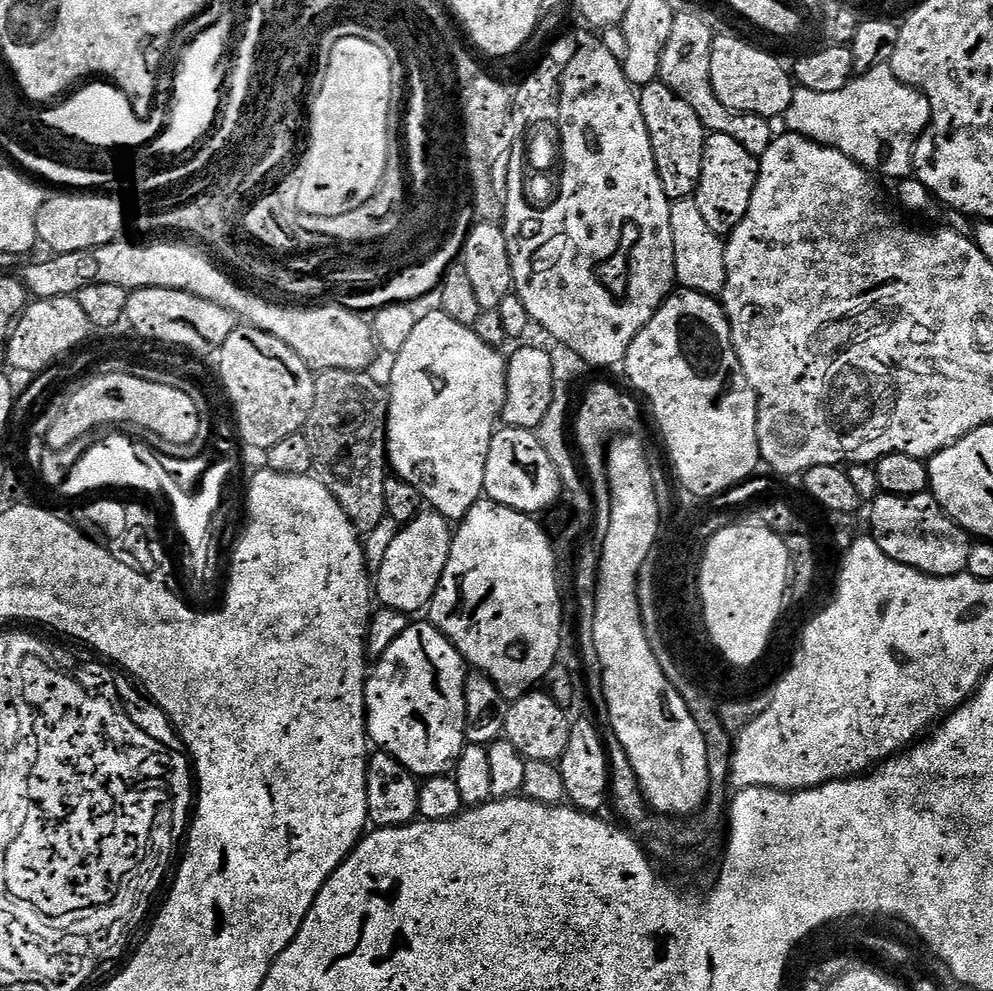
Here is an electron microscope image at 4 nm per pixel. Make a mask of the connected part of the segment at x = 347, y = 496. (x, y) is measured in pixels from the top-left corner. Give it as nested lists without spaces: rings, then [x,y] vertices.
[[[326,370],[316,376],[314,408],[303,433],[308,437],[313,468],[317,480],[321,480],[338,498],[342,510],[350,518],[357,532],[367,534],[386,520],[386,482],[390,475],[388,462],[388,390],[372,377],[371,371]]]

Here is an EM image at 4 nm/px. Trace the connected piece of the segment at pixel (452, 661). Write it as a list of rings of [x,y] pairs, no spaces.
[[[416,622],[409,623],[408,629],[400,635],[398,642],[394,642],[394,646],[390,646],[390,650],[386,650],[386,654],[382,654],[382,658],[375,661],[374,667],[371,669],[368,677],[368,685],[364,688],[364,701],[366,702],[366,710],[368,711],[369,741],[371,741],[375,747],[377,744],[377,746],[380,747],[377,749],[379,749],[381,753],[393,756],[398,763],[402,766],[406,766],[406,770],[410,770],[413,776],[417,778],[447,776],[455,769],[458,758],[462,754],[462,750],[466,743],[464,731],[468,725],[466,722],[466,698],[464,697],[466,661],[454,645],[451,644],[432,623],[423,623],[424,624],[416,624]]]

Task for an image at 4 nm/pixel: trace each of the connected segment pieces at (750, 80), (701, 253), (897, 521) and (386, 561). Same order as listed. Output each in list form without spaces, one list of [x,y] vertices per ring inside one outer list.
[[[717,35],[710,50],[710,82],[718,102],[741,116],[780,118],[788,111],[794,91],[789,69],[784,69],[774,57],[736,36]]]
[[[695,199],[672,201],[670,210],[670,259],[674,269],[674,280],[681,289],[701,292],[703,296],[719,297],[726,286],[725,241],[702,219]]]
[[[928,492],[917,496],[885,496],[871,501],[870,535],[894,562],[902,562],[928,576],[959,576],[967,569],[973,541],[969,533],[940,509]]]
[[[422,510],[408,525],[403,525],[390,542],[374,576],[374,594],[381,607],[409,616],[431,605],[433,594],[449,561],[453,531],[444,516]]]

